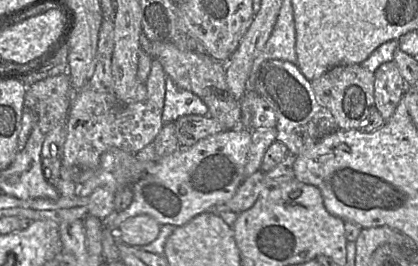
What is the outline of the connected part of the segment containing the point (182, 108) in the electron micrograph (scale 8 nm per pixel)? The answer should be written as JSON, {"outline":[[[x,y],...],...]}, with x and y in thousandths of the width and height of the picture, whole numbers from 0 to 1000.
{"outline":[[[400,286],[395,308],[395,376],[388,421],[390,466],[416,462],[431,440],[469,429],[498,432],[493,387],[464,350],[431,331]]]}

